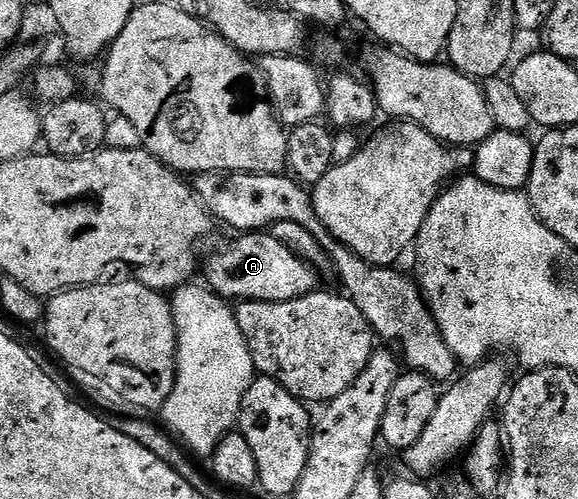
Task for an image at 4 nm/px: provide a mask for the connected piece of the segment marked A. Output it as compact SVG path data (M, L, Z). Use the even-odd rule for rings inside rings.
M257 231L255 233L241 232L233 236L229 245L224 245L208 262L203 262L202 277L207 288L232 303L241 301L293 301L295 297L305 297L317 288L318 274L308 262L303 261L298 254L288 245L278 243L278 239L272 237L271 232Z

